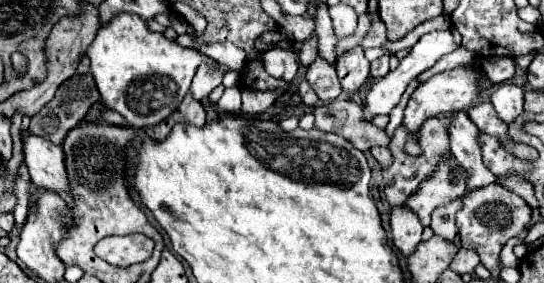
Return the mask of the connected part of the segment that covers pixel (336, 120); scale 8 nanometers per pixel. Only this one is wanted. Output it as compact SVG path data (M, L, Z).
M336 99L328 105L316 107L314 115L316 127L320 127L322 131L342 135L344 139L352 141L354 147L358 147L360 151L390 145L390 137L386 135L386 131L362 121L362 107L354 101Z

